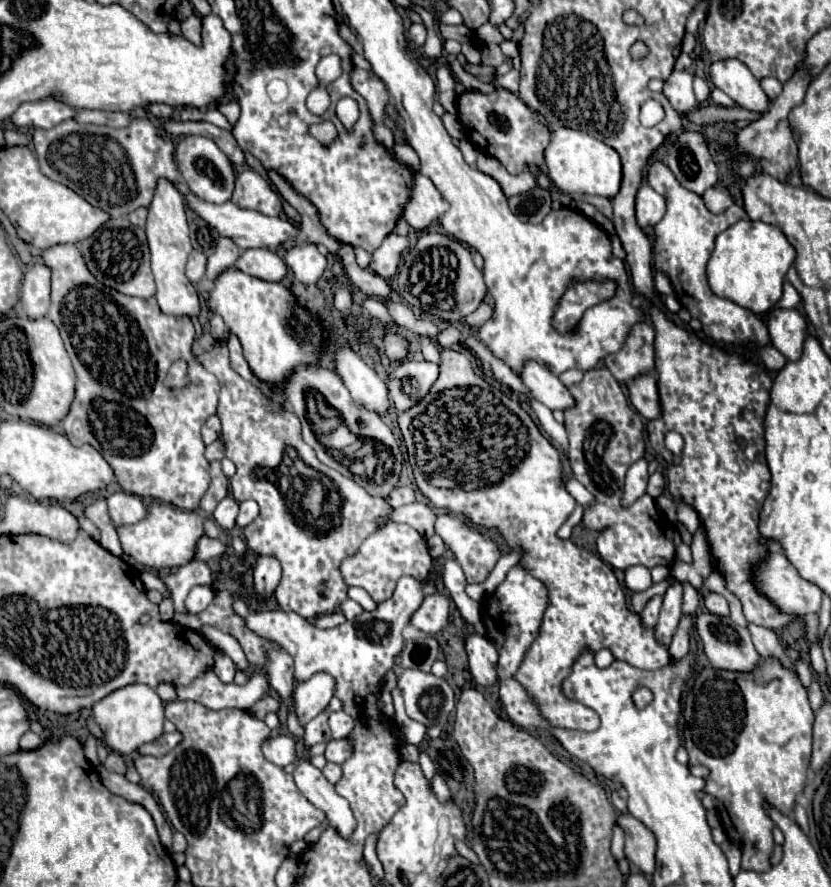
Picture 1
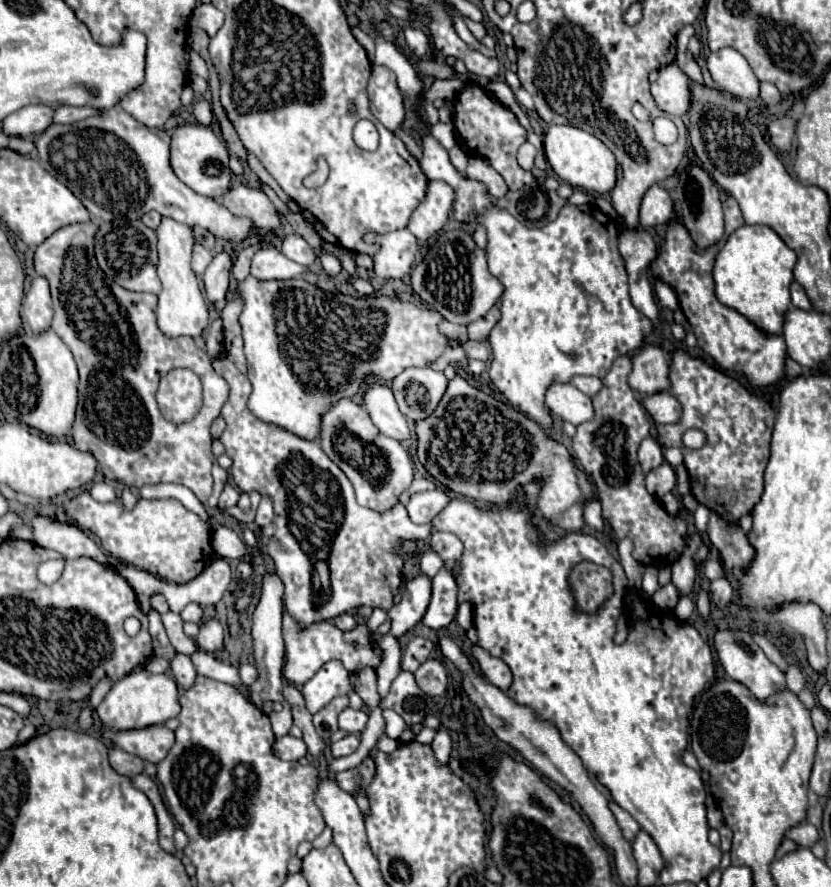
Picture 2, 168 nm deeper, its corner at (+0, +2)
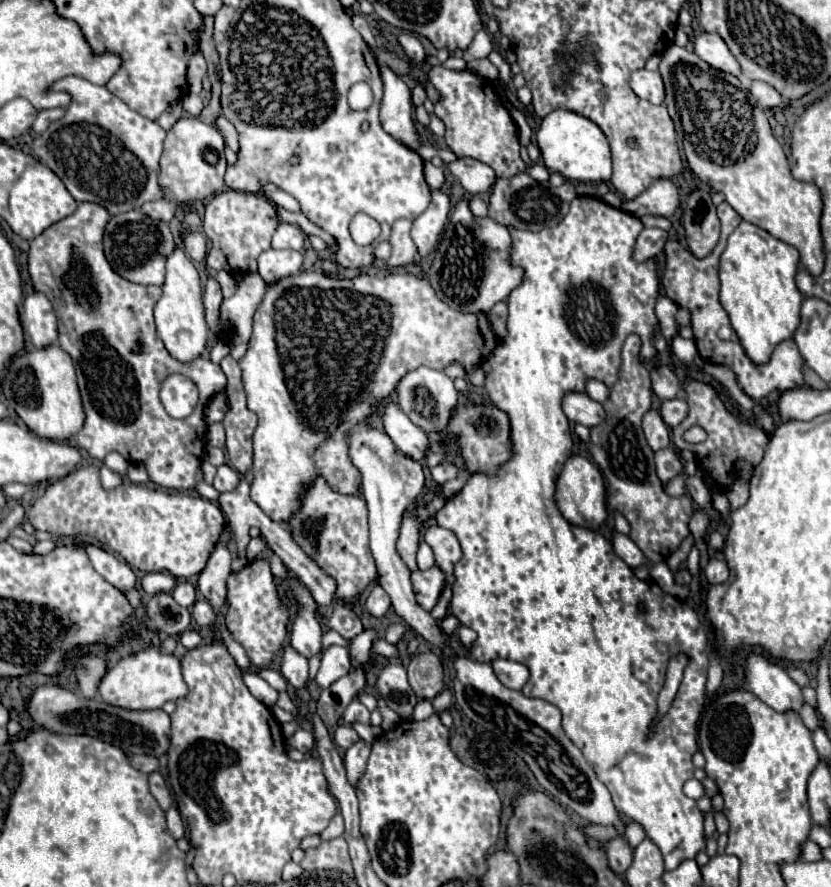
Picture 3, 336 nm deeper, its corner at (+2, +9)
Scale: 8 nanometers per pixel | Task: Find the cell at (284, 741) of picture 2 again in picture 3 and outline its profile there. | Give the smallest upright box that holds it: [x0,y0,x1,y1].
[287,729,315,753]

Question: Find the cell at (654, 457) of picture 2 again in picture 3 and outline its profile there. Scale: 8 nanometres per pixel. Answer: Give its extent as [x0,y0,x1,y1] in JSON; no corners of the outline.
[643,411,671,451]

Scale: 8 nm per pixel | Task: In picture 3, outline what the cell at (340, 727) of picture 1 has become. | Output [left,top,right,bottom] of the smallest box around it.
[343,699,369,725]

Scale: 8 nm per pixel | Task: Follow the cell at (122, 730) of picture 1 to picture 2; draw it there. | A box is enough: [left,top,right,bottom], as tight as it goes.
[97,670,179,730]

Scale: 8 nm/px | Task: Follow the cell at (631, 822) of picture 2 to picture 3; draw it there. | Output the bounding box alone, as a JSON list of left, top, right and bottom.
[625,821,645,847]

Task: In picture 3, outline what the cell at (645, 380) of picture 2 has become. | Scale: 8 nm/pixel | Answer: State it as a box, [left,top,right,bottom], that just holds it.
[649,365,681,399]

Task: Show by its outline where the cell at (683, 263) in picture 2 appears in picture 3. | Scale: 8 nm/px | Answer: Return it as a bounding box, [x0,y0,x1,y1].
[661,203,803,401]

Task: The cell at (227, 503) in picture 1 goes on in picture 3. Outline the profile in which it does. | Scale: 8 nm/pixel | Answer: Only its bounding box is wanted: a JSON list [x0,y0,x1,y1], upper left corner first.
[213,465,241,493]

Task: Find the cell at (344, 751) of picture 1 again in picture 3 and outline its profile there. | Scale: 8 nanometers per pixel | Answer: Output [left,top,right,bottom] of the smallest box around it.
[333,725,359,749]

